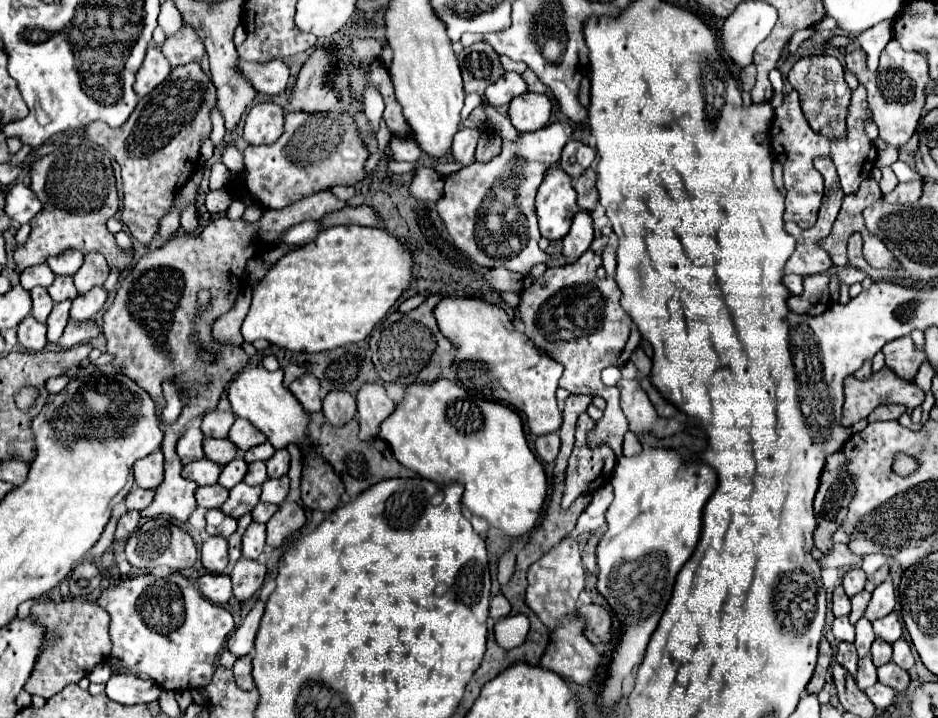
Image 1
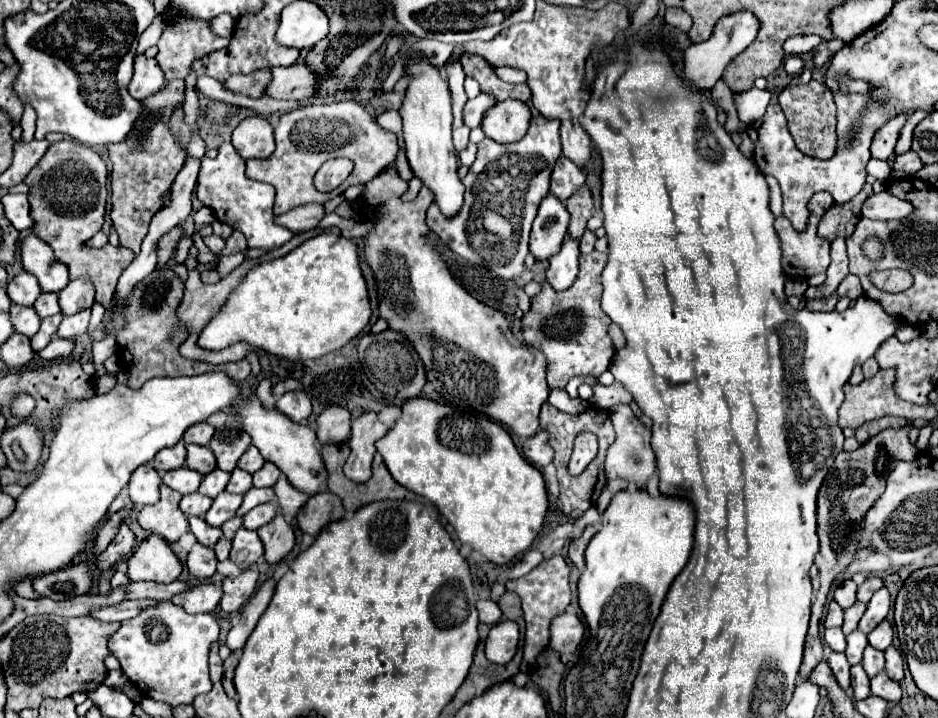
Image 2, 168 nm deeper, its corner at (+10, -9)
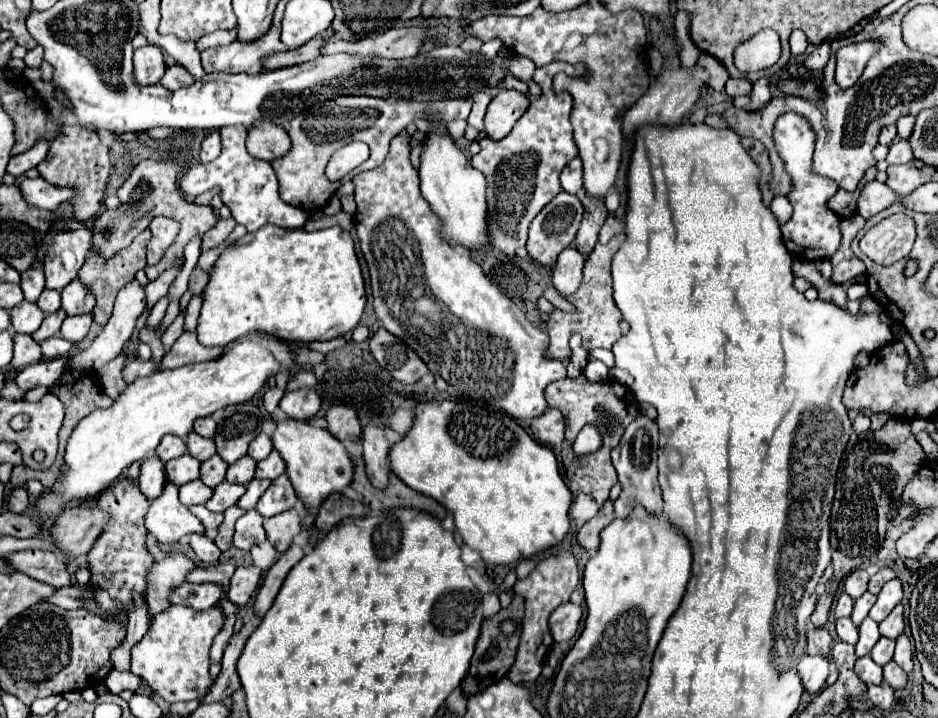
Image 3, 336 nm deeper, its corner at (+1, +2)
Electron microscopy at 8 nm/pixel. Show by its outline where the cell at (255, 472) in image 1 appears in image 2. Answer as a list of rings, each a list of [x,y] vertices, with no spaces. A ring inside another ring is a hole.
[[[234,468],[226,490],[234,492],[234,494],[246,494],[250,488],[252,488],[252,474],[248,474],[248,472],[240,470],[240,468]]]

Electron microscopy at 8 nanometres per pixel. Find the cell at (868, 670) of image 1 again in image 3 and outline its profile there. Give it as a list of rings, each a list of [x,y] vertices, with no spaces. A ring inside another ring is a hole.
[[[869,655],[857,659],[857,663],[855,663],[855,673],[857,673],[859,679],[865,681],[867,685],[869,685],[869,683],[879,685],[879,683],[883,681],[883,677],[881,677],[881,667],[877,667],[875,661],[873,661]]]

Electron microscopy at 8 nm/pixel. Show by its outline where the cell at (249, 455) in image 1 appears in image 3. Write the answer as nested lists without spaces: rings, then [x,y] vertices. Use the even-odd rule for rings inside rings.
[[[259,433],[259,437],[257,437],[257,439],[253,439],[253,441],[251,441],[251,445],[249,445],[249,455],[251,455],[255,461],[265,459],[271,451],[273,451],[271,439],[269,439],[265,433]]]

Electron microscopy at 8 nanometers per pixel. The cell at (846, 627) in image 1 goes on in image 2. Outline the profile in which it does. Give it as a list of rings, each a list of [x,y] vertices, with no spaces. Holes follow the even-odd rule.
[[[826,628],[824,640],[826,640],[826,644],[828,644],[834,652],[844,652],[844,650],[846,650],[846,636],[844,636],[842,628]]]

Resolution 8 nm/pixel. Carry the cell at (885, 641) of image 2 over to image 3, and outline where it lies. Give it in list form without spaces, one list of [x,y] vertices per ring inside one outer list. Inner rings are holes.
[[[897,605],[881,623],[879,623],[879,631],[881,635],[885,635],[887,639],[897,639],[905,629],[905,621],[903,621],[903,605]]]

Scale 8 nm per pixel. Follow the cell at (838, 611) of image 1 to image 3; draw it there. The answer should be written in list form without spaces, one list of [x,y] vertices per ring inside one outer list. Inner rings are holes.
[[[841,593],[835,605],[835,617],[849,617],[853,611],[853,599],[847,593]]]

